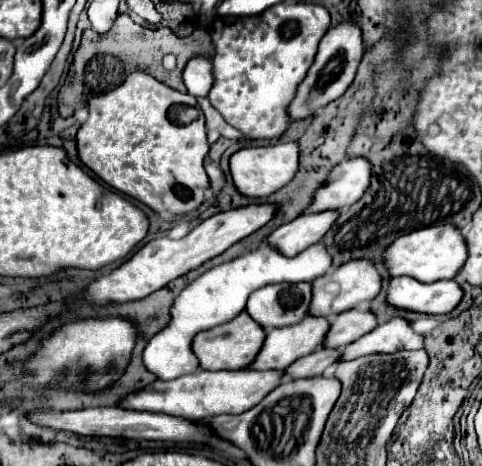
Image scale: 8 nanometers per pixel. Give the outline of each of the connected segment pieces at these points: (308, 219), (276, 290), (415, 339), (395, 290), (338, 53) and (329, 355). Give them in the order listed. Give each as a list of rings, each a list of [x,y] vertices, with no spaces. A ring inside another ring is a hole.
[[[319,212],[319,214],[301,214],[297,220],[275,228],[267,236],[267,244],[281,250],[283,256],[297,256],[311,244],[317,244],[325,232],[333,226],[341,212]]]
[[[271,284],[255,290],[247,300],[249,316],[261,328],[283,328],[301,322],[311,302],[311,284]]]
[[[393,318],[363,338],[355,340],[353,344],[345,346],[341,350],[341,360],[355,360],[369,354],[393,354],[399,350],[421,350],[423,348],[423,336],[415,334],[407,320]]]
[[[409,276],[391,278],[387,288],[387,304],[407,312],[449,314],[461,300],[463,290],[455,280],[439,280],[421,284]]]
[[[341,22],[333,28],[329,28],[329,32],[323,36],[321,44],[319,44],[319,52],[315,56],[315,62],[311,64],[305,80],[301,82],[301,86],[297,86],[297,92],[293,96],[293,102],[289,104],[289,112],[293,120],[303,120],[309,116],[315,116],[325,104],[337,100],[353,82],[357,66],[363,58],[363,36],[361,36],[361,28],[353,22]]]
[[[319,348],[319,350],[311,352],[311,356],[303,356],[301,360],[295,360],[289,368],[285,368],[285,376],[293,378],[293,380],[323,376],[337,360],[339,360],[339,350]]]

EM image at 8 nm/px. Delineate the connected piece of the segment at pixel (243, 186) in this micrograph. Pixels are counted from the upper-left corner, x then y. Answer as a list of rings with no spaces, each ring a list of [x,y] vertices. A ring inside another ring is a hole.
[[[283,142],[265,148],[243,148],[235,152],[229,160],[233,184],[239,194],[249,198],[267,198],[273,192],[281,190],[289,180],[293,180],[299,164],[299,148],[297,142]]]

